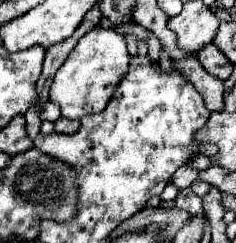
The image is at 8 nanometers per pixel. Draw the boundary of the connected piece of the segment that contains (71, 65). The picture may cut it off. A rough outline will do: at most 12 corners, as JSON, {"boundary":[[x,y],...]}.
{"boundary":[[96,27],[56,71],[66,119],[104,111],[126,75],[124,35]]}

